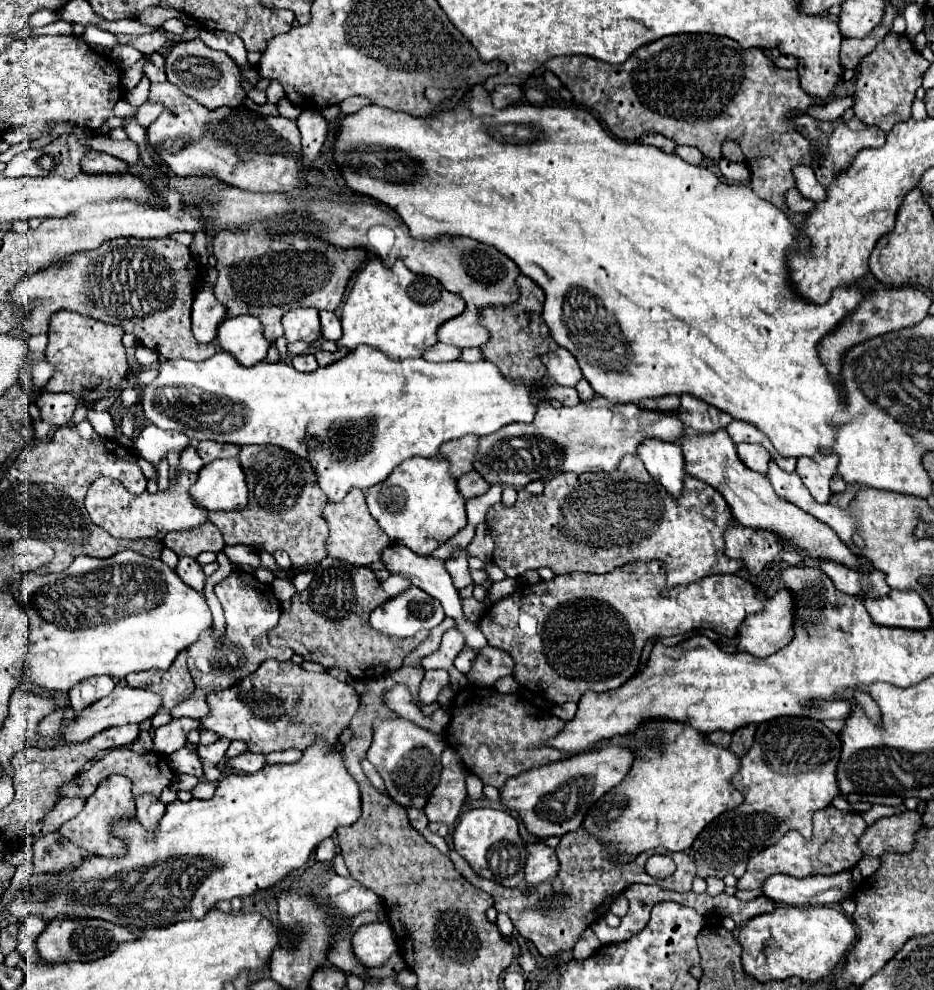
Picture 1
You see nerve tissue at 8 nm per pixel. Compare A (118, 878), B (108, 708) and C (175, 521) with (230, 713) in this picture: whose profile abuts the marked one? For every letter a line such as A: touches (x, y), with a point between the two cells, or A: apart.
A: touches (320, 738)
B: apart
C: apart

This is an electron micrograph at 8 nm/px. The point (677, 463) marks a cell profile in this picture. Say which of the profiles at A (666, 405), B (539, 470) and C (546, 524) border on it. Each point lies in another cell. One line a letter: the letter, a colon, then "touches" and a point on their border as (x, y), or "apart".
A: apart
B: touches (656, 439)
C: touches (660, 482)

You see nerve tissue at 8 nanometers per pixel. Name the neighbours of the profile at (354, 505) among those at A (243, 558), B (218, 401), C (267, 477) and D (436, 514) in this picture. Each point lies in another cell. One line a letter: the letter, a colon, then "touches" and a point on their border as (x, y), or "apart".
A: apart
B: touches (346, 494)
C: touches (327, 526)
D: touches (375, 519)

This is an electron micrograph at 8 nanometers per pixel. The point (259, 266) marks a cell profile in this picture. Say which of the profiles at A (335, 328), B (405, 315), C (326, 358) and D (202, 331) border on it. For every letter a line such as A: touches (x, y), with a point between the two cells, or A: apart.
A: touches (327, 310)
B: touches (349, 285)
C: apart
D: touches (220, 301)

